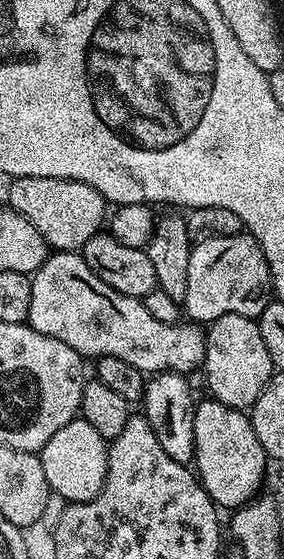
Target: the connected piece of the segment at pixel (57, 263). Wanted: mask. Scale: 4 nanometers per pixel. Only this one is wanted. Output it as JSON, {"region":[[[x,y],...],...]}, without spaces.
{"region":[[[74,251],[49,254],[31,280],[28,326],[46,337],[54,337],[54,341],[62,341],[62,345],[70,345],[82,357],[118,357],[145,373],[189,373],[203,364],[203,346],[188,339],[188,335],[198,331],[197,324],[157,321],[144,302],[126,297],[118,289],[110,289],[102,277],[94,277],[83,254]]]}

